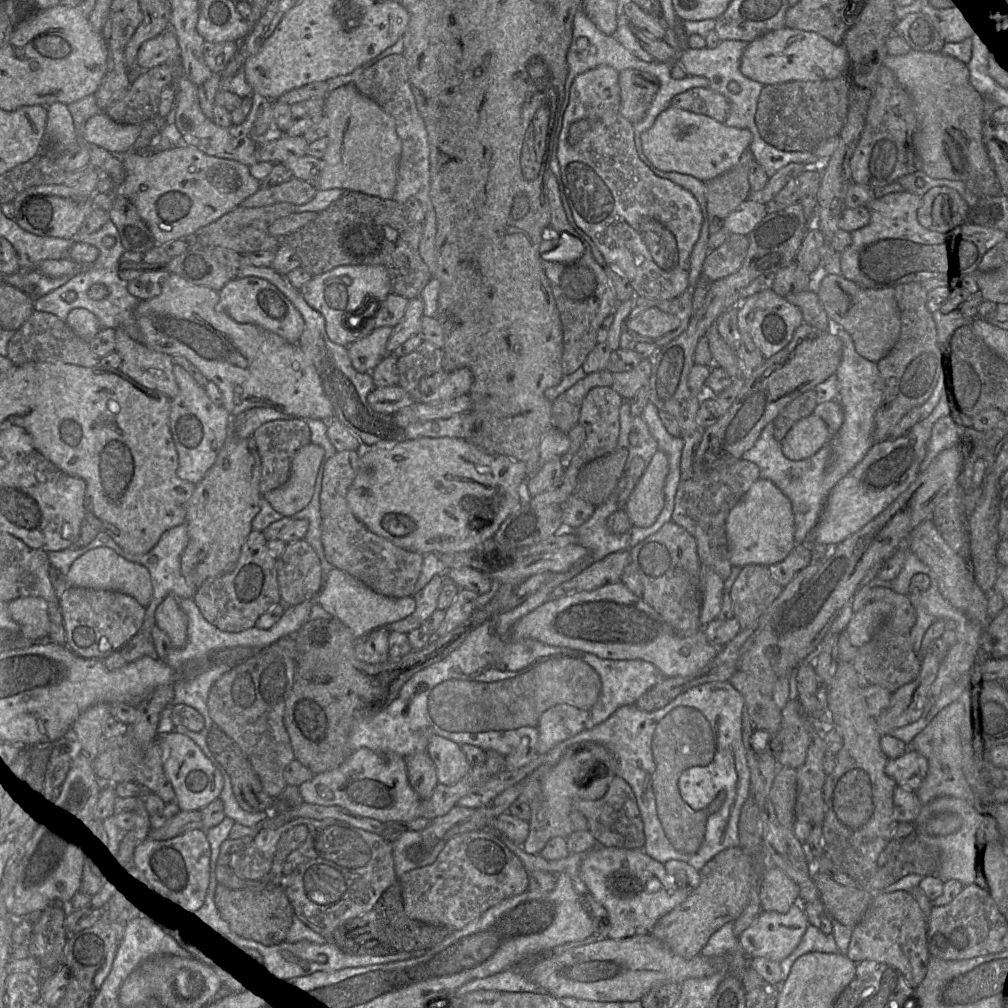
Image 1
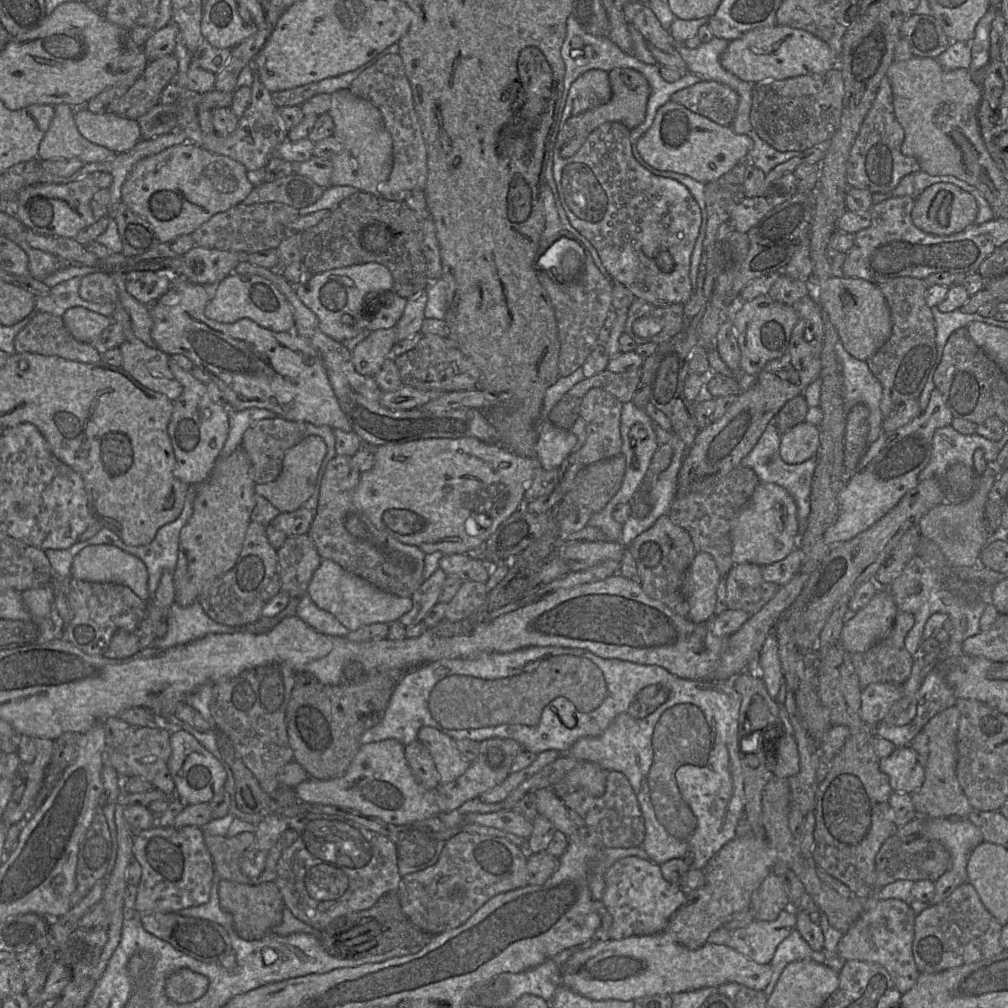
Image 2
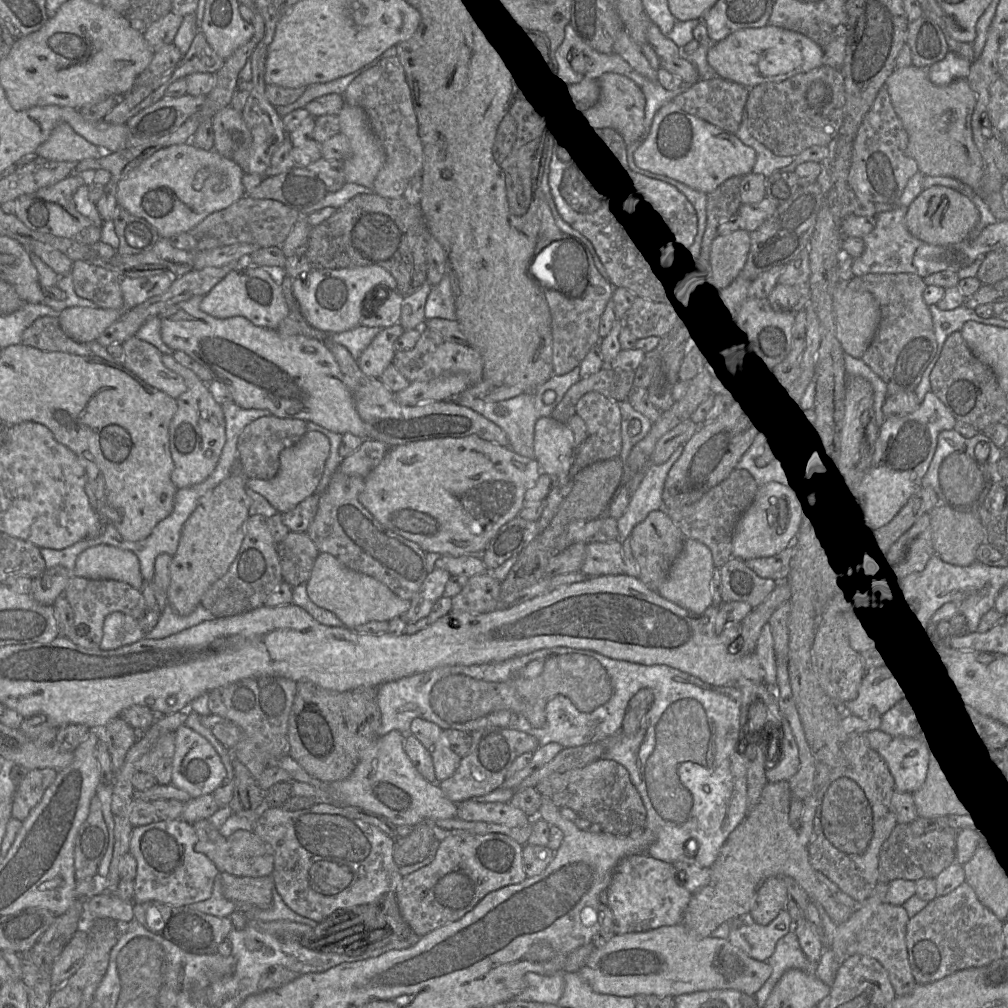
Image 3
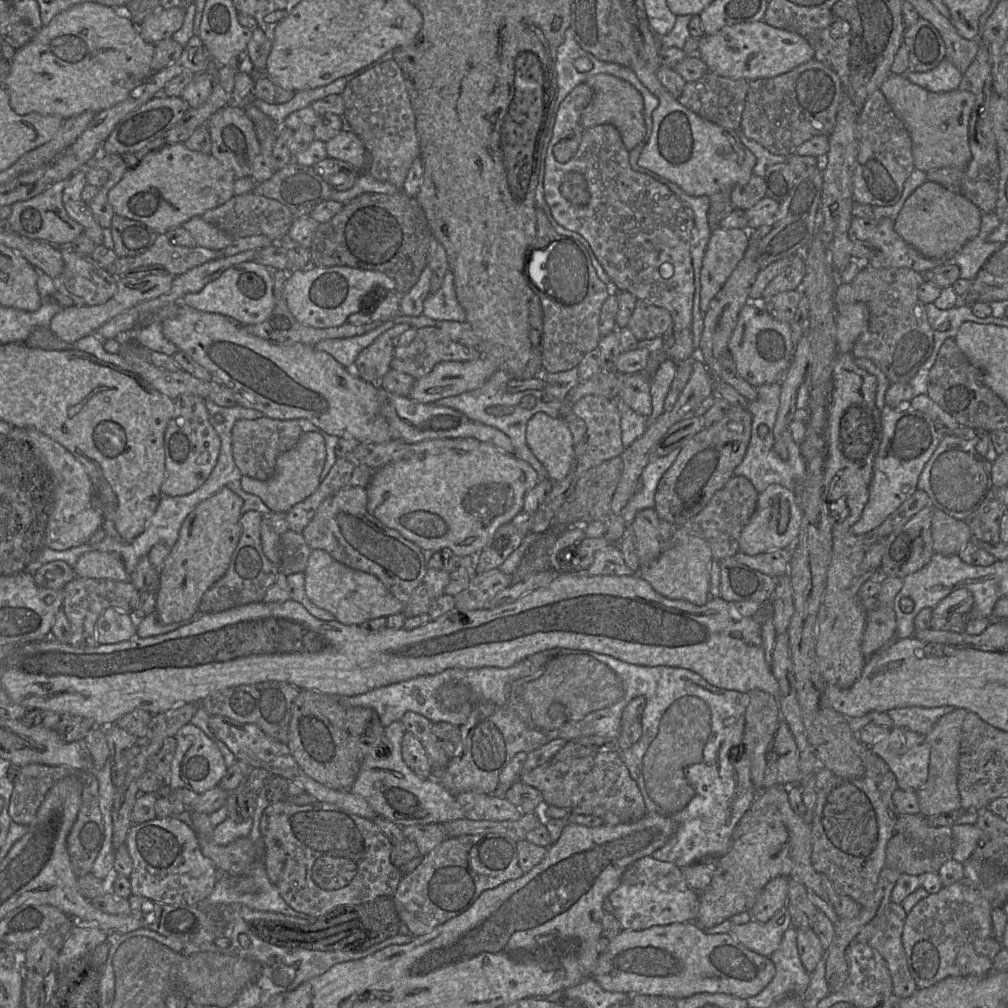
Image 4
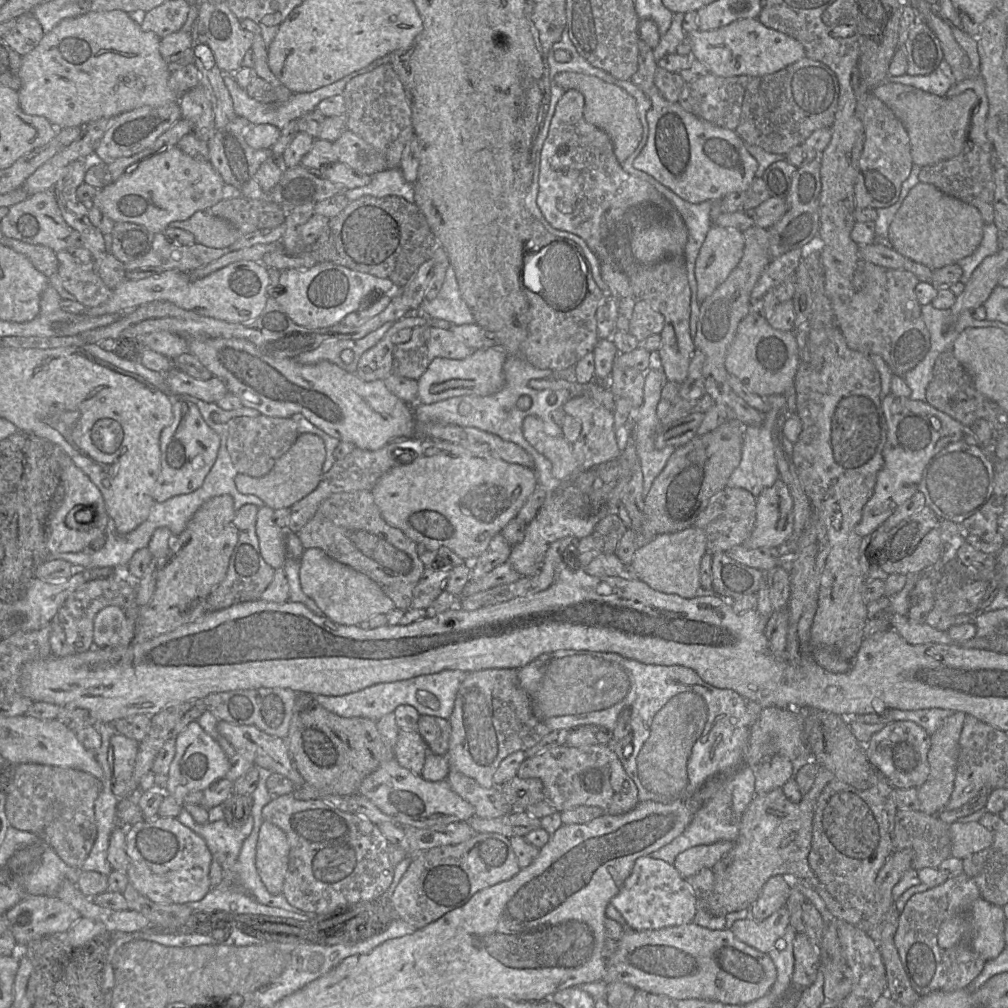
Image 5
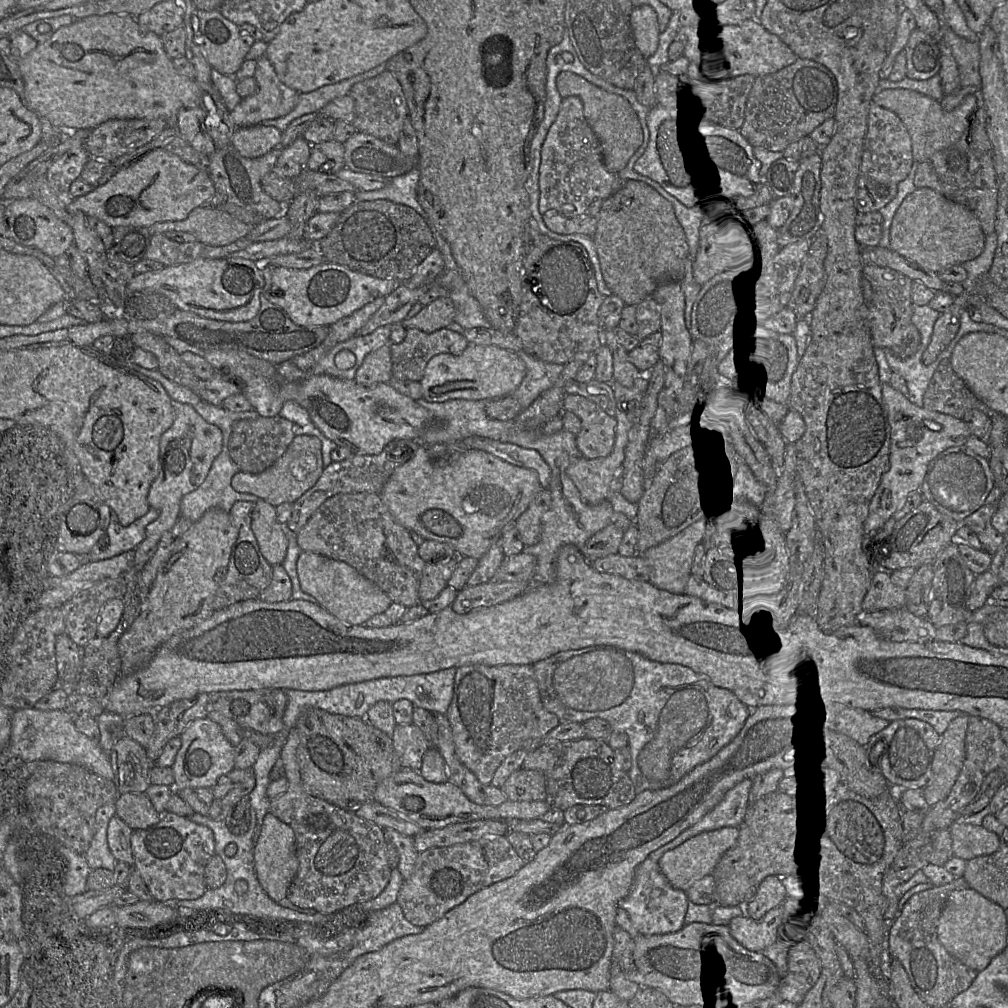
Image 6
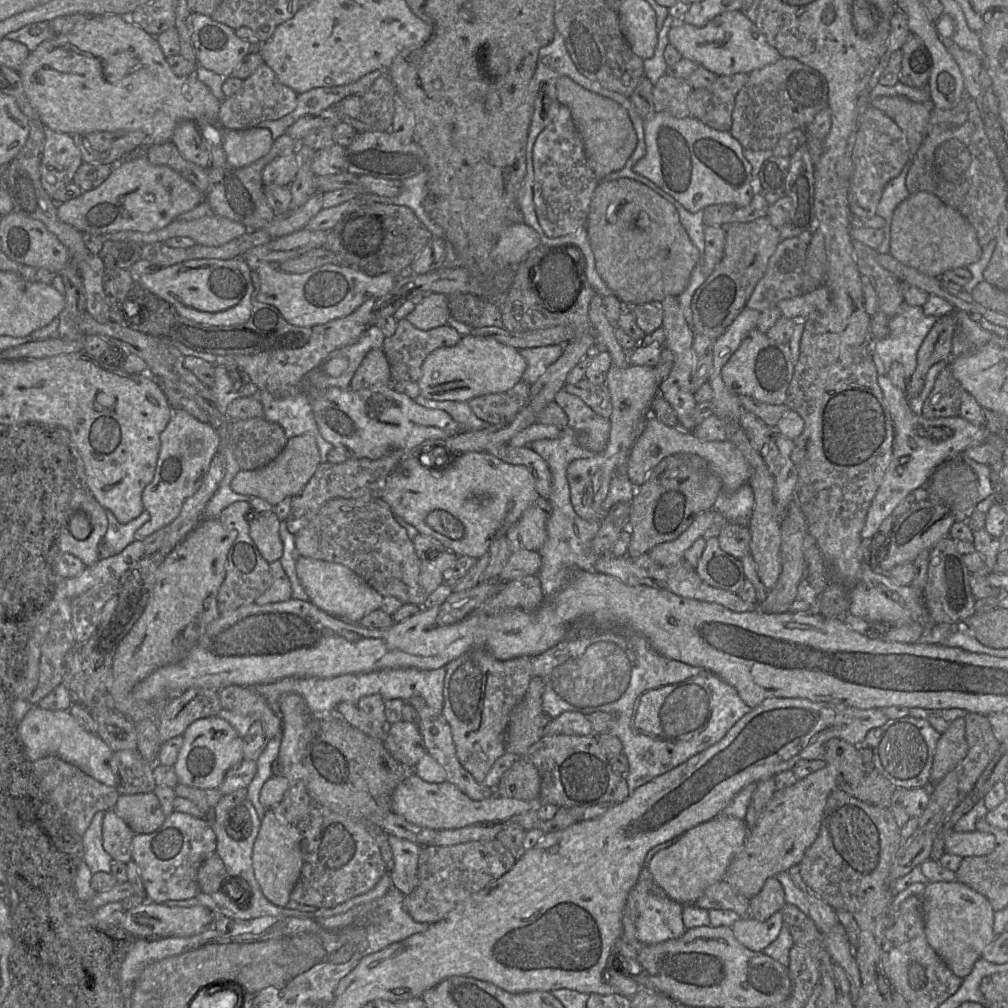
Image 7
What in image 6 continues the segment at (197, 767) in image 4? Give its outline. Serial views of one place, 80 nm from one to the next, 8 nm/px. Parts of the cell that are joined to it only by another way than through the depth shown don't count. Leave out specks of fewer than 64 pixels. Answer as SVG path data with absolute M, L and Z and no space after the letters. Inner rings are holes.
M209 718L196 719L191 722L180 735L181 747L172 766L175 792L186 788L212 788L219 778L235 769L235 746L225 737L220 725Z

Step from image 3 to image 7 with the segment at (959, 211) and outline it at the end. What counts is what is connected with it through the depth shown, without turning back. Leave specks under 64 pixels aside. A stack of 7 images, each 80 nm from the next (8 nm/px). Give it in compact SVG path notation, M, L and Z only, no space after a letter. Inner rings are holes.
M929 192L909 194L894 210L891 222L890 254L901 263L932 277L946 270L967 267L982 253L976 231L955 208Z

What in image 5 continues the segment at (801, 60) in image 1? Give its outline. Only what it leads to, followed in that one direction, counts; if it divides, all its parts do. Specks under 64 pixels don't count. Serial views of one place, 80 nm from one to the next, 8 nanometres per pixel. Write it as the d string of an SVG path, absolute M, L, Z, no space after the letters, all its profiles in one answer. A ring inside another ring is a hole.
M758 18L740 19L713 30L697 29L686 36L691 40L692 57L705 64L710 73L721 77L764 76L806 57L797 40L766 27Z

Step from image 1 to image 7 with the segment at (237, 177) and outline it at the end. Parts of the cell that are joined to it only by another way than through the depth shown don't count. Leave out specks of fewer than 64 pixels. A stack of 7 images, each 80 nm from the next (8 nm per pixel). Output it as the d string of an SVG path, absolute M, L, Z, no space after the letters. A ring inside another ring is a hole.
M130 156L115 165L113 173L99 187L58 204L58 216L82 234L151 232L168 226L203 201L205 196L198 188L170 167L151 164L145 156Z

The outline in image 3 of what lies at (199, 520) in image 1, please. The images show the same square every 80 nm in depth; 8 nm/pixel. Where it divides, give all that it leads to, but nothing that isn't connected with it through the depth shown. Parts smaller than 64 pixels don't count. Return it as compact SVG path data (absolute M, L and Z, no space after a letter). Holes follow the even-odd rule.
M235 467L229 477L203 496L185 522L176 553L170 562L168 605L179 615L187 616L201 604L205 592L229 570L237 556L249 518L251 498L246 493L247 477Z

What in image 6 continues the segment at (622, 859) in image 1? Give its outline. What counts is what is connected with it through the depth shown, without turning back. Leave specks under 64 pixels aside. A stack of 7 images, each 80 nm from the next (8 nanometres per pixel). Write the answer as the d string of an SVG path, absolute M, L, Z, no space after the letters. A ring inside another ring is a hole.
M647 857L636 868L632 888L619 903L619 908L627 912L639 935L649 936L681 930L685 926L688 905L686 892L673 887L661 872L658 863Z

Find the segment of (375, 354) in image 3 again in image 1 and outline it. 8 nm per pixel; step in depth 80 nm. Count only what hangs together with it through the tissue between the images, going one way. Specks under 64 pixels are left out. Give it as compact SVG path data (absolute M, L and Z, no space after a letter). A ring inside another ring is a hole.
M389 326L376 328L362 339L347 346L352 366L357 372L371 373L387 354L386 344L392 330L393 328Z

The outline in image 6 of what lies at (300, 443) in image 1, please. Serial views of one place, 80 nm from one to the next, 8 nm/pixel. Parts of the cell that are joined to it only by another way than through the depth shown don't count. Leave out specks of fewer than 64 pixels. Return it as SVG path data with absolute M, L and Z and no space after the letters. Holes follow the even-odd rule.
M280 416L255 417L234 423L228 449L240 472L258 474L271 467L287 450L294 437L293 423Z

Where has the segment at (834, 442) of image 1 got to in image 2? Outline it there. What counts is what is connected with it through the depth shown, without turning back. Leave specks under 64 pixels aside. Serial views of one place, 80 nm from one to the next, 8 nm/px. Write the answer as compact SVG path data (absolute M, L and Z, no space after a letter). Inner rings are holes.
M839 339L835 345L836 354L842 366L842 397L844 410L847 414L852 407L857 404L865 405L869 410L869 433L868 446L878 439L883 432L882 423L884 417L880 409L883 388L880 381L870 371L867 362L854 358L844 348L843 343ZM776 416L768 423L763 434L753 449L741 460L740 465L752 469L760 483L774 483L783 487L794 499L797 506L797 519L799 524L799 537L807 526L808 516L811 510L810 494L811 482L816 468L816 454L810 459L798 463L787 464L780 456L780 443L782 435L776 426Z

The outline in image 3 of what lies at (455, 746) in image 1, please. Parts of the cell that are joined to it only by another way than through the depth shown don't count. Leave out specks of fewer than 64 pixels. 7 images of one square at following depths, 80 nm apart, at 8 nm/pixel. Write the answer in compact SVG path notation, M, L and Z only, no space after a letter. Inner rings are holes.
M415 718L410 733L429 751L437 783L450 778L458 769L461 757L449 747L443 729L431 721Z

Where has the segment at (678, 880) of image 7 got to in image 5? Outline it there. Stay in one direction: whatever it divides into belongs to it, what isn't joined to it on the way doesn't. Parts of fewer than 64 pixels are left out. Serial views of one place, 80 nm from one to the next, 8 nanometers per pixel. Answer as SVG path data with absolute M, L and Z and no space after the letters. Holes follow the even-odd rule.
M720 841L698 845L681 852L673 866L687 879L704 868L713 868L734 846L733 841Z

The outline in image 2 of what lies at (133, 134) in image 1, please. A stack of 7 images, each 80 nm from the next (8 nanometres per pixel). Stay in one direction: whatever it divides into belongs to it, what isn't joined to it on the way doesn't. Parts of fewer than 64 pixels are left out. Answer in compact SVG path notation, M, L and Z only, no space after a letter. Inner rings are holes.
M79 107L74 110L74 121L85 139L116 154L129 151L142 140L136 120L114 113L93 113L85 107Z

